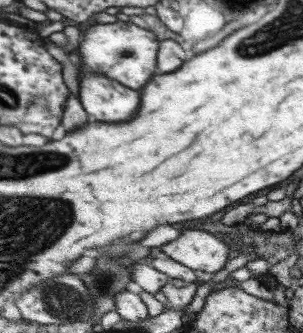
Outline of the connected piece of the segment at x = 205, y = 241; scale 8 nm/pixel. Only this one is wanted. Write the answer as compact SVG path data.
M184 231L172 243L160 247L170 259L190 269L214 274L228 261L228 247L210 233Z

